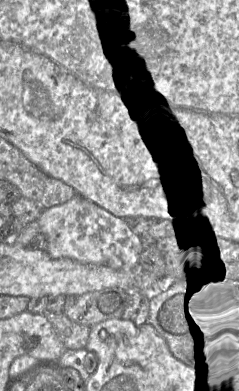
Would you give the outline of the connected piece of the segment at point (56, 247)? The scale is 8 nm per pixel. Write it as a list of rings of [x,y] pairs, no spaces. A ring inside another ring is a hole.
[[[80,195],[63,204],[43,209],[37,221],[40,232],[47,239],[47,252],[55,259],[71,258],[85,264],[130,271],[138,265],[144,248],[143,239],[130,229],[125,219]]]

